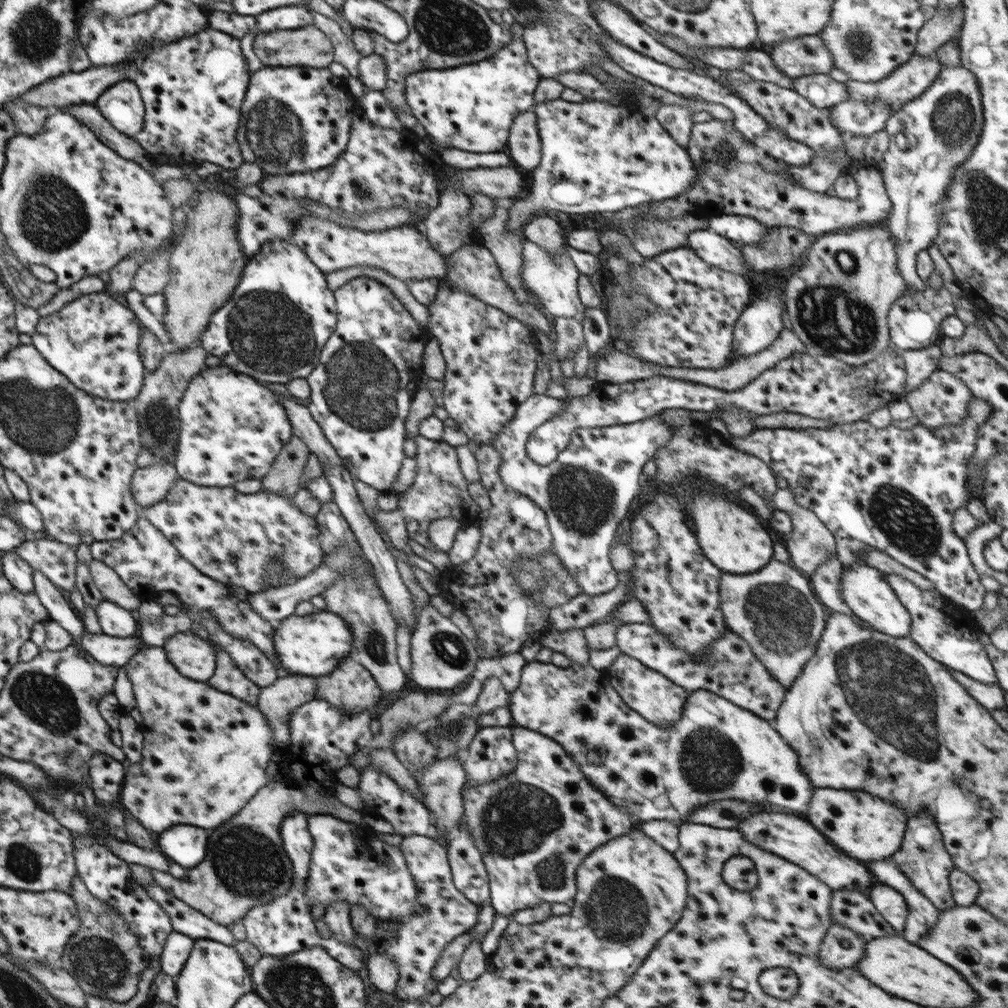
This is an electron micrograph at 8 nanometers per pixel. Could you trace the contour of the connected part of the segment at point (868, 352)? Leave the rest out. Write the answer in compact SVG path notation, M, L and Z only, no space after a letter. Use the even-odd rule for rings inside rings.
M887 224L825 234L820 238L817 236L804 264L788 277L783 292L791 328L808 348L808 353L833 356L850 365L862 365L889 346L888 313L894 301L904 295L906 283L896 266L898 258L894 245L896 240L892 238Z

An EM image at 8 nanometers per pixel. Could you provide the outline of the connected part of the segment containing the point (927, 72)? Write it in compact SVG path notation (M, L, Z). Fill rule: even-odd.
M914 54L906 63L896 68L889 76L878 80L878 82L859 82L858 80L848 80L845 84L848 90L848 99L858 101L884 101L888 105L892 105L894 110L900 110L904 103L915 99L924 93L939 76L942 71L942 63L936 56L919 56Z

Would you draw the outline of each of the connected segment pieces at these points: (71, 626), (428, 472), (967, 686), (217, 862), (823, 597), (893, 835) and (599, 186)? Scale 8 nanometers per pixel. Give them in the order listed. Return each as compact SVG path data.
M33 570L33 581L35 584L36 596L46 608L49 619L55 620L79 643L81 635L84 633L82 620L76 616L68 600L62 596L58 587L40 570Z
M420 435L414 438L414 442L417 446L416 476L402 496L398 496L397 508L404 514L408 537L428 550L435 551L434 543L429 538L429 527L434 520L452 518L465 525L473 525L475 521L486 518L487 513L470 497L468 482L460 468L454 446L443 439L428 440Z
M948 667L948 672L984 708L987 708L989 711L1005 708L1006 700L1004 695L1006 695L1006 692L999 684L984 684L984 682L978 682L978 680L966 676L966 673L955 671L950 667Z
M269 782L242 807L238 815L212 829L208 844L210 856L206 854L204 862L188 869L182 879L168 872L156 874L156 881L210 920L222 926L233 925L245 918L250 908L268 903L290 890L294 868L288 854L284 852L280 823L292 811L302 811L308 815L332 815L365 827L364 814L340 803L335 796L316 795L316 801L312 801L304 789Z
M837 556L829 557L829 560L822 567L819 567L819 570L809 576L809 580L812 580L813 592L818 601L826 608L827 614L840 612L840 614L852 616L852 620L857 626L870 629L871 627L864 620L854 614L854 611L848 607L844 597L842 597L840 580L842 580L843 570Z
M816 788L808 807L808 821L836 847L859 862L891 857L902 844L908 815L902 807L864 790Z
M560 98L535 103L531 111L536 114L541 161L532 171L532 188L510 206L506 226L520 236L523 236L523 224L541 209L568 214L609 215L628 207L674 198L694 187L694 181L698 179L698 170L687 150L675 142L656 117L649 118L637 109L594 99L569 102Z

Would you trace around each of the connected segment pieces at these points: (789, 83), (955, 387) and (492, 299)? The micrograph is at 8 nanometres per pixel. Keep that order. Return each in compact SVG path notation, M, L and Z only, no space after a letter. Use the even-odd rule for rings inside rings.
M746 49L743 52L745 52L745 59L741 71L754 80L776 84L784 89L793 89L793 80L776 67L769 54L753 49Z
M936 369L924 383L912 391L908 391L904 397L908 400L919 424L934 430L934 428L942 428L942 426L960 426L964 422L964 418L968 416L968 402L972 400L972 396L970 387L960 377L946 372L946 370Z
M470 243L462 245L458 250L447 256L446 263L448 263L448 272L446 272L446 276L444 277L446 277L449 288L460 288L471 296L482 299L484 303L490 303L490 305L502 309L504 313L519 321L523 321L525 324L527 323L530 326L540 328L546 336L550 334L550 326L552 324L550 324L548 316L542 312L540 306L537 306L537 303L534 301L522 305L516 299L515 291L506 285L504 277L502 277L502 271L500 271L500 267L498 267L498 263L494 259L494 255L484 245L480 246Z

